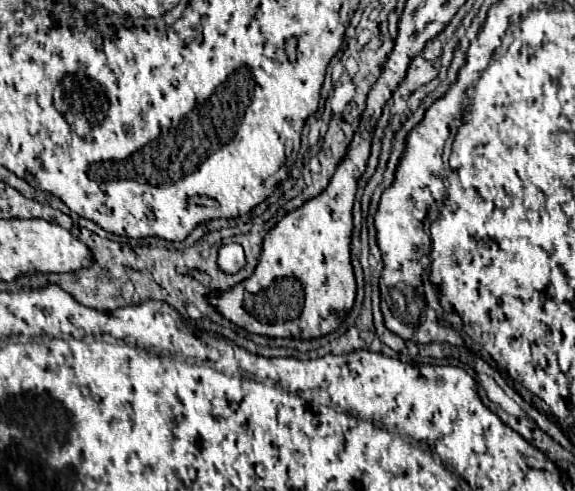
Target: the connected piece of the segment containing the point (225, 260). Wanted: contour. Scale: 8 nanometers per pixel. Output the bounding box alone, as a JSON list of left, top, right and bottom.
[217,244,247,274]

